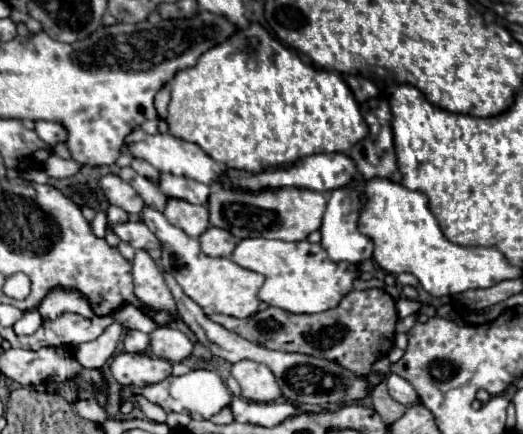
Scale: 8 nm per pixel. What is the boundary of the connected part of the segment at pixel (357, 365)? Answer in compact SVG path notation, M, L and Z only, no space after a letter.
M372 288L372 290L352 290L348 292L348 296L344 296L344 300L340 300L336 308L320 314L290 314L282 308L270 306L268 310L256 312L246 320L222 314L214 314L210 318L228 328L230 332L236 332L238 336L244 336L246 340L252 340L254 344L260 344L264 348L320 356L338 362L340 366L348 368L350 372L356 372L358 376L368 376L372 364L380 358L380 338L384 338L384 354L394 346L394 326L398 322L398 312L394 298L386 290Z

